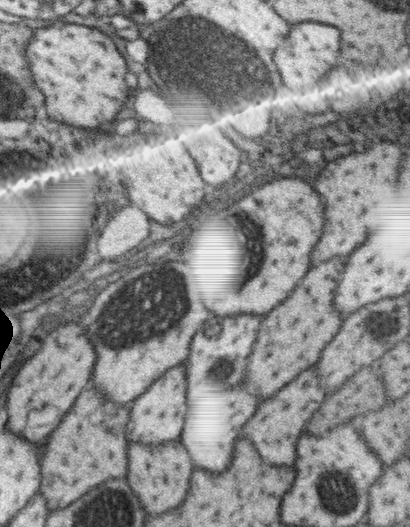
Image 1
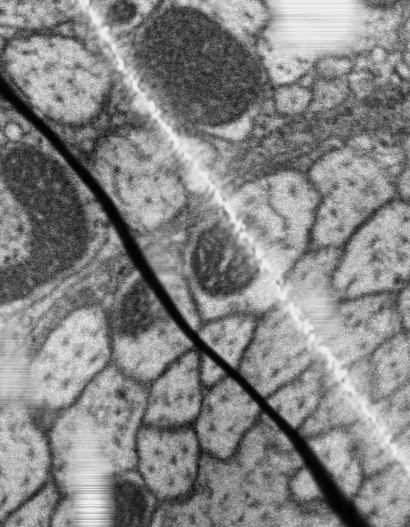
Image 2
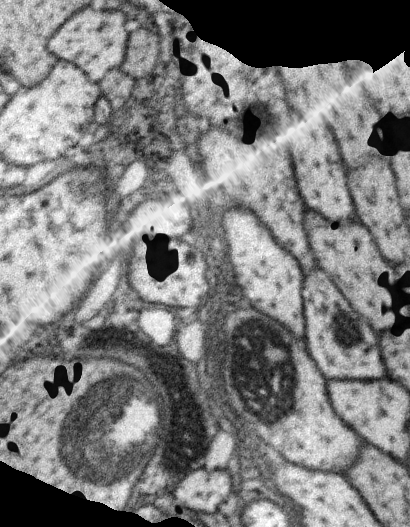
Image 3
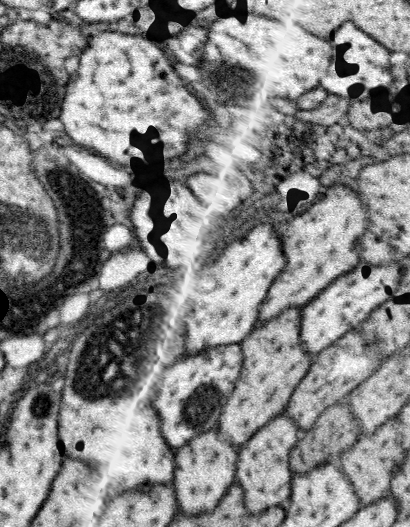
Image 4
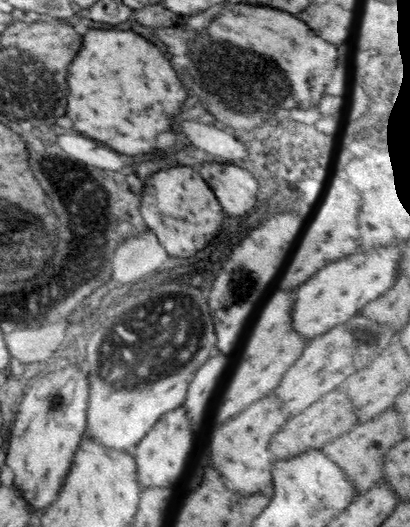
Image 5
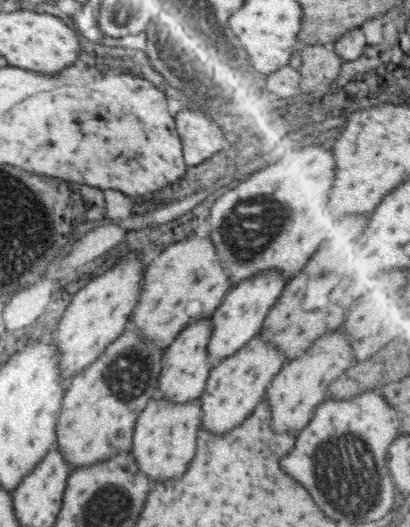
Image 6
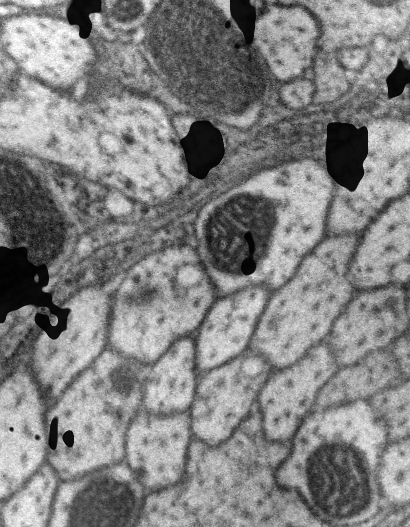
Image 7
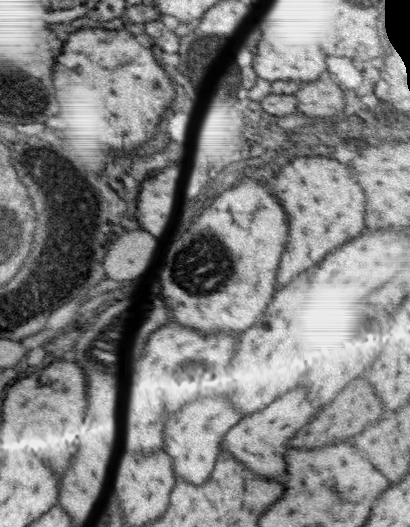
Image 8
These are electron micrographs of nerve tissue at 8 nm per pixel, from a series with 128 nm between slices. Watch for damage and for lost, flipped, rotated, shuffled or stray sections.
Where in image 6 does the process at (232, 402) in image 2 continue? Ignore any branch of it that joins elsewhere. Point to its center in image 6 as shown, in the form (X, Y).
(236, 384)

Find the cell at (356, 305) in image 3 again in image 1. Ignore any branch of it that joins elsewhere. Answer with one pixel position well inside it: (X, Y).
(291, 341)

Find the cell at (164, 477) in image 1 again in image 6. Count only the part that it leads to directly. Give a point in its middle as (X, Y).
(163, 442)

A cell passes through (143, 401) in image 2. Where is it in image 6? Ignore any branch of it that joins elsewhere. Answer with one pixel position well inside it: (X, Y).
(98, 416)

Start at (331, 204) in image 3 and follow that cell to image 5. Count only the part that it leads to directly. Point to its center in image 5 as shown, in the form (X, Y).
(333, 297)

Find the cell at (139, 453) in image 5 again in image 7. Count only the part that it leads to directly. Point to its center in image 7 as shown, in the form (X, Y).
(171, 387)

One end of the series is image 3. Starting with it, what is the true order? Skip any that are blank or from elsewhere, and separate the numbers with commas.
3, 4, 5, 8, 1, 2, 7, 6

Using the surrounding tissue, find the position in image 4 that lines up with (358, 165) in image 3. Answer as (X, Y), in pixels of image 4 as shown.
(353, 353)

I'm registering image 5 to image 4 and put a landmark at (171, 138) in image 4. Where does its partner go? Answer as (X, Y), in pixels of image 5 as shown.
(185, 137)

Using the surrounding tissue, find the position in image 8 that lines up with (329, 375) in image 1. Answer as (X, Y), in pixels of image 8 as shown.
(328, 373)

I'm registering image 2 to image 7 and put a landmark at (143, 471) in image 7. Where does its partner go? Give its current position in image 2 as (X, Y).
(155, 468)

